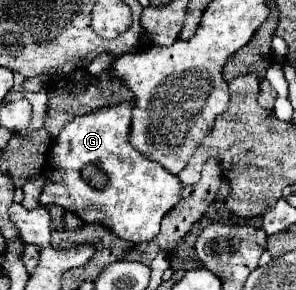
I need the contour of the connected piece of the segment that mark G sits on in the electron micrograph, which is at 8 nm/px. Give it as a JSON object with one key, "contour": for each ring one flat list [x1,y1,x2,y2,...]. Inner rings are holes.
{"contour":[[130,103,74,117,54,139,42,167,48,185,40,195,40,203,46,207,60,205,78,215,84,223,102,223,128,243,144,243,158,235,162,217,180,201,182,185,176,175,168,173,160,163,146,159,130,145,130,117],[86,163,94,163,106,173,108,181,102,191,96,191,82,181,80,169]]}

